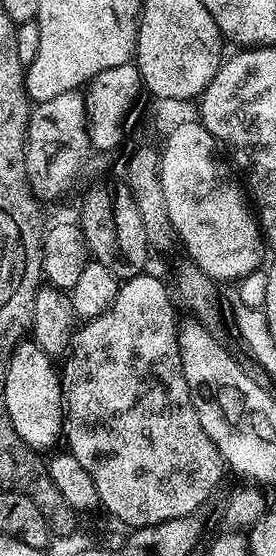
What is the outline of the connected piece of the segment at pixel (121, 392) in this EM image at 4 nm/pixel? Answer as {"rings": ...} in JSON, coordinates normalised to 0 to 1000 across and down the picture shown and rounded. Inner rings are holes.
{"rings":[[[504,493],[493,496],[467,498],[431,516],[420,536],[406,543],[406,550],[377,565],[362,565],[344,576],[308,577],[272,595],[264,604],[264,617],[246,633],[254,644],[239,651],[239,665],[228,664],[217,682],[225,687],[225,709],[232,714],[232,799],[254,815],[275,824],[275,831],[290,831],[290,838],[304,838],[304,845],[319,845],[322,856],[333,858],[333,867],[348,867],[348,885],[355,888],[355,899],[366,912],[388,914],[420,933],[431,935],[428,942],[453,946],[460,951],[482,953],[493,950],[533,950],[554,942],[576,942],[580,939],[609,939],[623,932],[667,932],[670,928],[707,926],[721,917],[717,912],[743,903],[761,892],[761,883],[786,874],[804,863],[804,842],[812,849],[812,829],[797,809],[783,809],[783,802],[768,795],[768,788],[754,788],[754,781],[739,781],[739,766],[725,766],[725,752],[710,745],[710,737],[696,730],[696,716],[688,714],[688,703],[681,701],[681,687],[667,687],[667,673],[659,671],[659,653],[652,651],[652,622],[645,621],[645,592],[638,588],[638,574],[630,576],[630,554],[616,547],[601,547],[601,518],[569,504],[558,496],[529,496],[533,493]]]}

